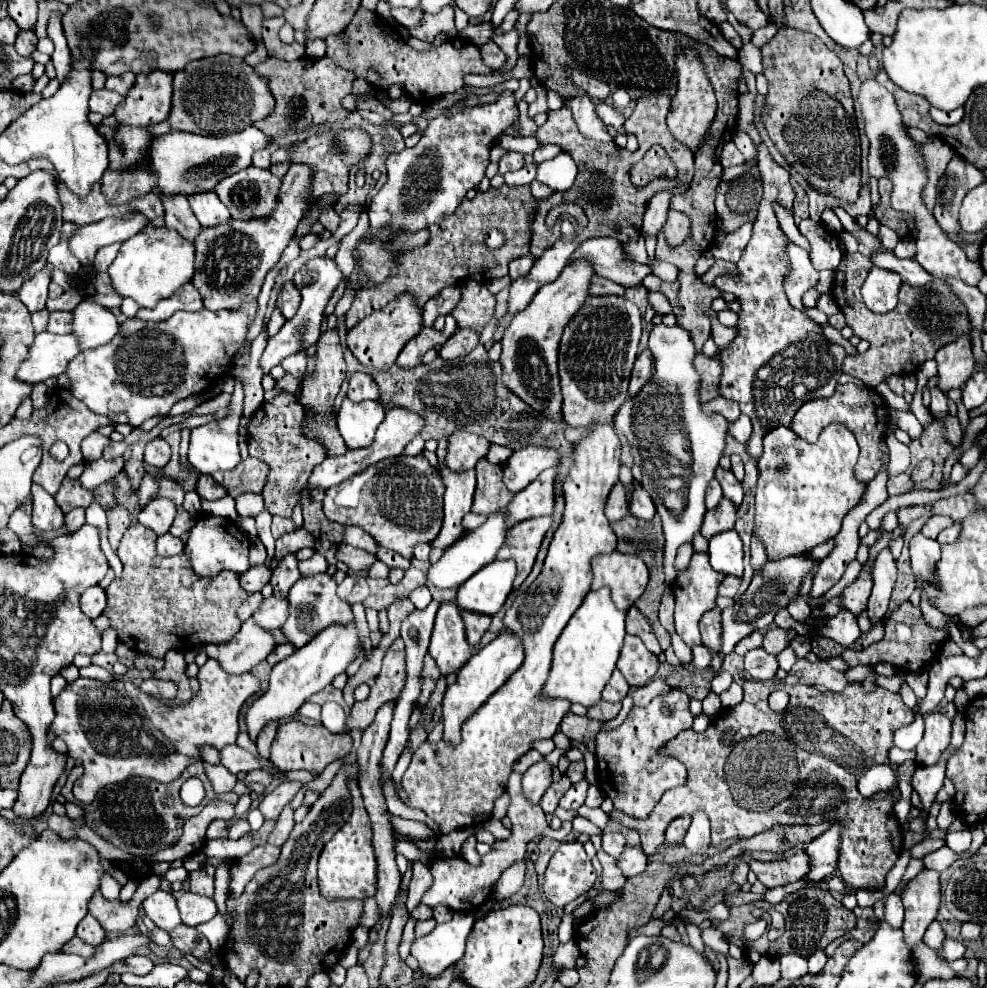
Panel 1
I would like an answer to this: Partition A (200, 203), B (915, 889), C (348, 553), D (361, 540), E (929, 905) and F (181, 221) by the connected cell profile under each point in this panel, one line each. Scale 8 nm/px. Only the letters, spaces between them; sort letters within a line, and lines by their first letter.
A
B E
C
D
F

